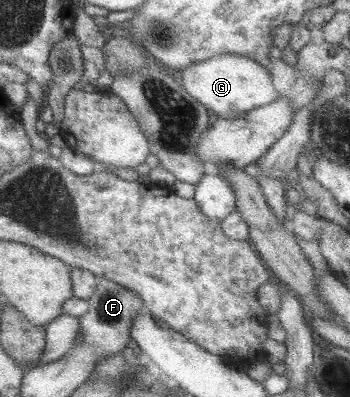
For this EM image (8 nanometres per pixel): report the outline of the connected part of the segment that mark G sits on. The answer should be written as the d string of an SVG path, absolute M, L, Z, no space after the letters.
M219 55L207 61L194 63L179 74L184 88L203 102L207 109L217 114L218 118L239 121L254 109L270 104L280 96L273 86L273 77L265 65L251 58L231 55Z

